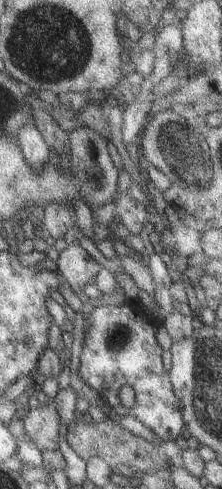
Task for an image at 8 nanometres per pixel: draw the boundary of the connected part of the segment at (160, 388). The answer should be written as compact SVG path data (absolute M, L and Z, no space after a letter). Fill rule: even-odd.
M128 302L118 307L91 307L84 325L86 331L78 357L78 373L82 381L94 389L117 415L130 415L150 429L159 440L173 441L180 434L183 421L180 403L160 360L162 350L154 339L157 322L139 303ZM123 385L134 391L133 406L123 406L118 400L118 391Z

